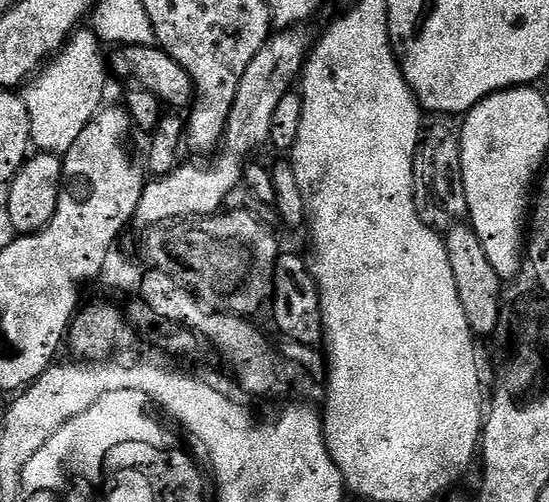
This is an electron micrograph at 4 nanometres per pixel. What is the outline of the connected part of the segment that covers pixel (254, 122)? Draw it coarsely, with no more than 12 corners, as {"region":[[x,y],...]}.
{"region":[[281,29],[239,81],[206,167],[146,182],[136,222],[216,215],[269,143],[271,116],[311,50]]}

